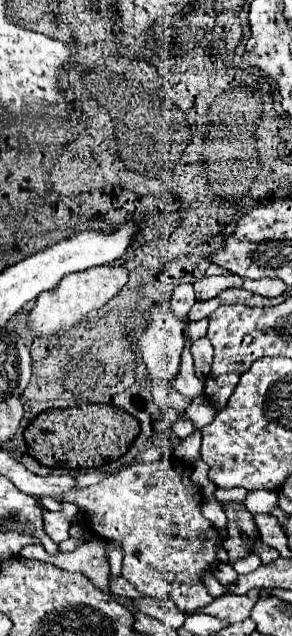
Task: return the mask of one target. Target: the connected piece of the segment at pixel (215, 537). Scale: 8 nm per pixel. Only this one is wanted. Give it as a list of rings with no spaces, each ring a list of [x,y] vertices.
[[[163,458],[155,462],[131,464],[119,472],[109,474],[93,486],[69,490],[61,494],[61,498],[55,496],[55,500],[59,502],[71,502],[79,510],[83,510],[89,520],[87,528],[93,526],[95,536],[119,542],[123,550],[121,576],[125,580],[135,584],[137,590],[141,590],[149,598],[171,598],[183,614],[197,612],[215,600],[203,584],[203,578],[205,574],[211,574],[211,570],[219,564],[217,556],[223,544],[219,528],[201,512],[201,494],[197,484],[191,480],[191,474],[193,470],[189,466]]]

